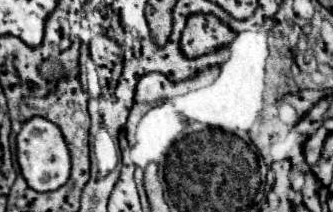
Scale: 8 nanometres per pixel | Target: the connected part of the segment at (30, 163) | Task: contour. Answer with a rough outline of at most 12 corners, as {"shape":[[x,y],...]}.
{"shape":[[22,127],[18,163],[28,187],[54,191],[70,177],[60,127]]}

